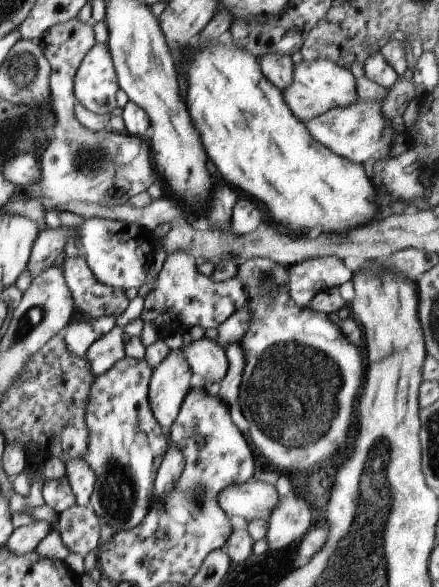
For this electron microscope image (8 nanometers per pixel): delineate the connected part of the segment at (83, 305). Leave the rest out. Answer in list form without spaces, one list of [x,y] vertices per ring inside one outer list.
[[[65,256],[59,264],[79,315],[84,314],[92,319],[111,315],[117,317],[131,304],[125,291],[108,287],[96,280],[83,256]]]

